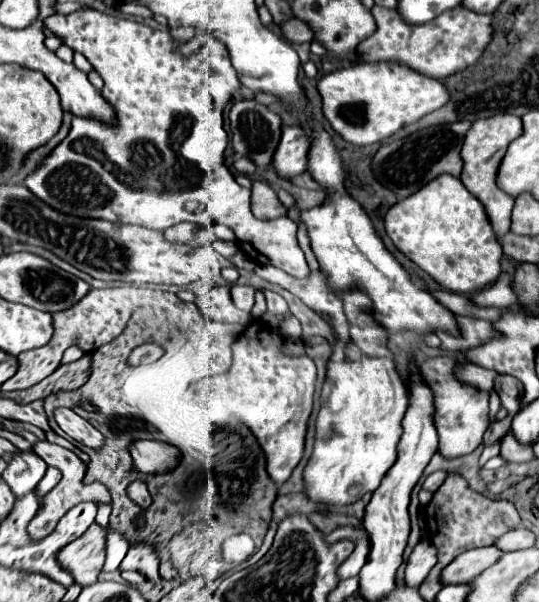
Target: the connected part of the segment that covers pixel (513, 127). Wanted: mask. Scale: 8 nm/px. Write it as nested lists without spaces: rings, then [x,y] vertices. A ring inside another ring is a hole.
[[[493,115],[487,119],[477,119],[471,125],[471,129],[467,131],[467,137],[461,147],[461,159],[465,163],[461,179],[463,179],[465,187],[485,205],[485,209],[491,217],[491,225],[499,239],[509,231],[509,219],[511,219],[511,209],[513,209],[515,199],[499,189],[495,177],[497,177],[499,163],[501,163],[509,143],[515,141],[521,135],[521,131],[523,131],[523,127],[521,127],[521,119],[517,115]]]

